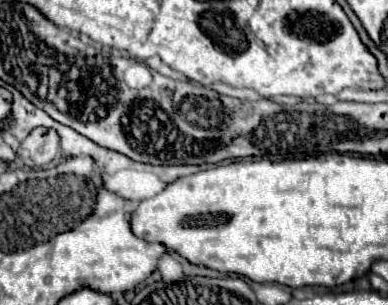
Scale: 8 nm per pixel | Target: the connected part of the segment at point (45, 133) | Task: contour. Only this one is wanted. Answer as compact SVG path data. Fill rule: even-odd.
M37 127L35 131L31 131L31 135L25 141L21 141L21 147L17 153L31 167L35 167L35 169L45 167L59 153L59 137L57 137L55 129Z

